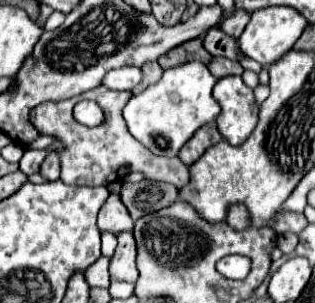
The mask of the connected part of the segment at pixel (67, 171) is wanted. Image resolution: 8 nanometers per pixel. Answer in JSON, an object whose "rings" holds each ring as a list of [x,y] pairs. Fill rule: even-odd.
{"rings":[[[96,87],[92,91],[86,91],[74,99],[66,101],[46,101],[38,105],[34,111],[30,111],[30,123],[40,135],[52,135],[58,143],[62,143],[60,155],[60,181],[66,185],[78,185],[78,187],[98,187],[98,185],[110,185],[114,181],[124,179],[132,171],[140,171],[146,175],[146,179],[172,183],[176,187],[186,185],[186,179],[190,179],[188,167],[178,157],[158,157],[150,153],[142,143],[138,143],[126,129],[120,111],[132,97],[132,91],[110,91]],[[82,99],[94,99],[104,111],[106,111],[106,123],[100,127],[84,127],[72,117],[72,107]]]}

